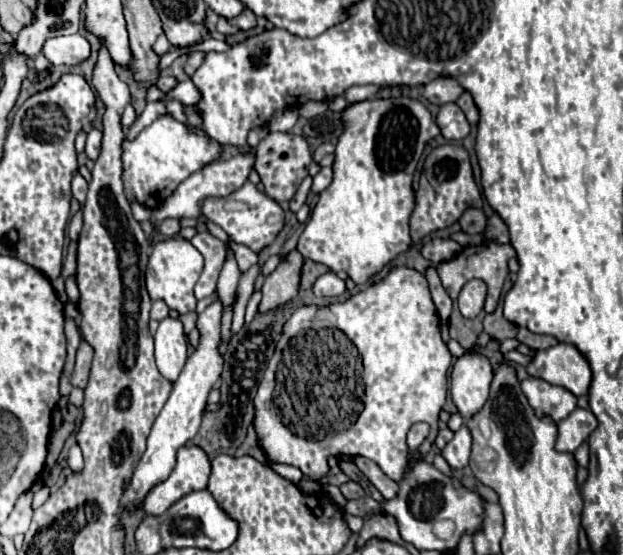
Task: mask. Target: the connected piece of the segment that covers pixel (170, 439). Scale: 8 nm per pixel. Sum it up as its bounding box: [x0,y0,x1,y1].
[121,300,223,508]

